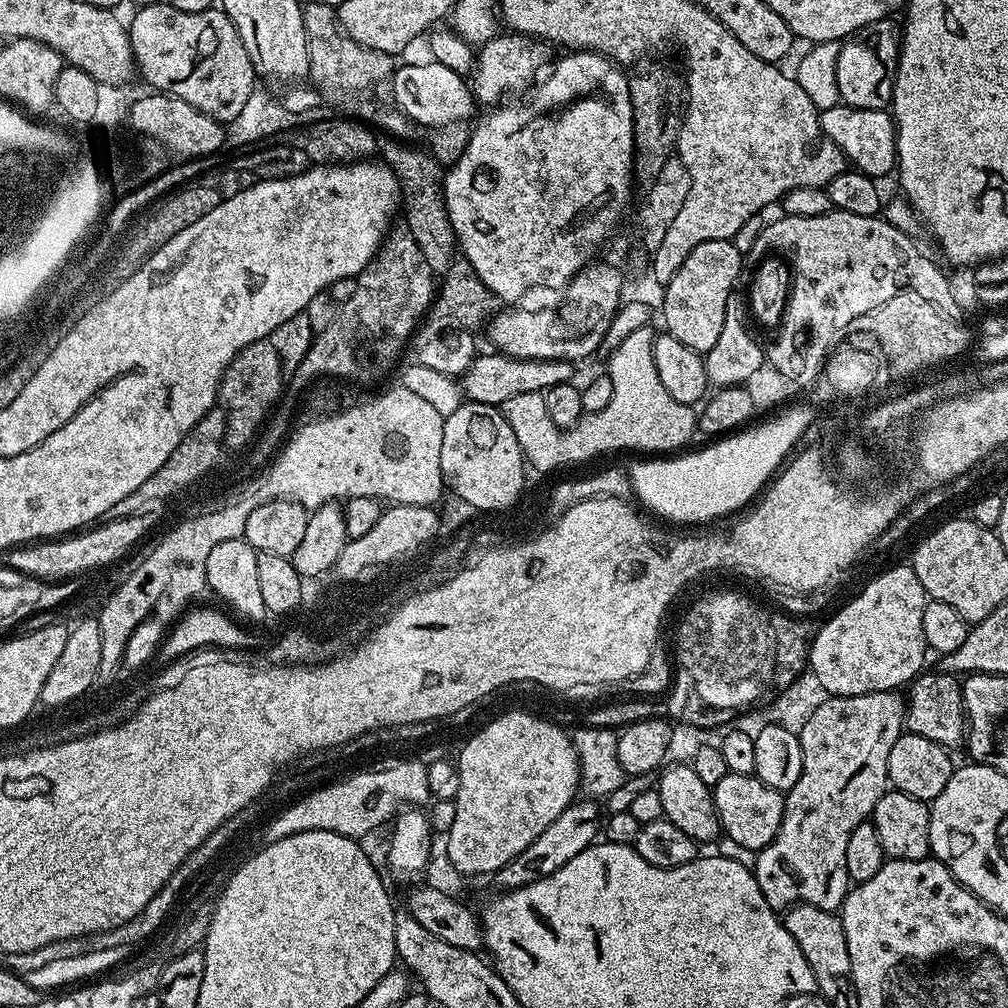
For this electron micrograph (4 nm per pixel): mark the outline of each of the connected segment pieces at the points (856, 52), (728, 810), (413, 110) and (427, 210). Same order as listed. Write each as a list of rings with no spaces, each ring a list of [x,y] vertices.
[[[895,19],[875,20],[862,26],[840,44],[836,63],[838,92],[849,108],[887,109],[892,102],[896,63],[900,57],[901,29]]]
[[[729,772],[722,782],[712,789],[716,812],[720,816],[720,826],[727,839],[746,846],[751,852],[759,852],[778,834],[778,826],[784,813],[784,796],[770,786],[766,786],[757,776],[743,776]]]
[[[433,60],[422,64],[399,65],[388,86],[392,90],[395,107],[419,127],[422,125],[433,129],[469,121],[476,106],[475,95],[465,77]]]
[[[384,138],[377,145],[381,161],[391,168],[401,182],[402,210],[406,212],[404,226],[418,243],[418,248],[425,255],[426,264],[430,266],[433,275],[442,276],[448,272],[451,264],[455,263],[458,245],[444,204],[441,188],[443,165],[435,160],[429,151],[422,150],[408,145],[408,142],[400,138]]]

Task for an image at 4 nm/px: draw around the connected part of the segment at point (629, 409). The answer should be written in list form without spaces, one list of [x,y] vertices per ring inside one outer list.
[[[651,327],[638,328],[634,330],[632,334],[627,335],[622,340],[621,344],[617,348],[611,349],[610,355],[612,356],[608,360],[608,368],[606,368],[606,374],[610,378],[610,382],[614,382],[614,394],[610,398],[608,405],[603,410],[597,412],[590,412],[581,416],[579,422],[573,424],[571,428],[562,430],[560,425],[553,422],[548,416],[548,411],[544,405],[544,396],[538,392],[531,392],[530,394],[518,394],[515,398],[510,398],[502,406],[502,411],[506,422],[510,422],[510,430],[514,430],[514,438],[518,438],[518,446],[524,451],[525,461],[529,465],[532,464],[540,472],[552,472],[555,468],[560,468],[563,464],[580,464],[583,460],[592,460],[595,456],[600,456],[603,452],[616,452],[619,448],[641,448],[644,454],[668,454],[673,450],[671,448],[678,448],[674,450],[680,450],[684,447],[683,444],[687,442],[692,436],[692,431],[695,433],[698,428],[698,416],[695,411],[689,405],[683,404],[682,402],[674,402],[674,398],[670,398],[670,393],[666,390],[666,386],[662,386],[662,378],[658,378],[658,370],[654,370],[654,354],[652,353],[652,346],[654,343],[654,332],[651,332]]]

